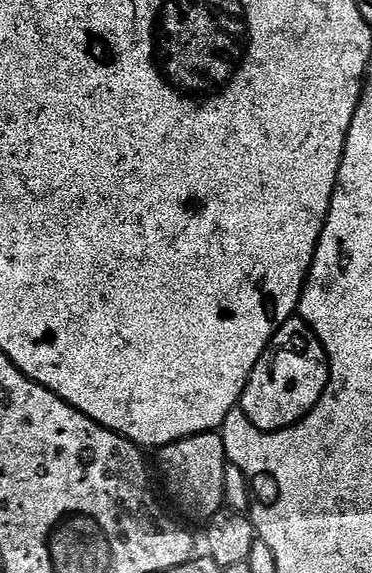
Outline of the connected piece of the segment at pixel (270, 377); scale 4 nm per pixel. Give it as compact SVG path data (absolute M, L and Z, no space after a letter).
M293 316L274 334L274 340L254 365L239 409L259 431L271 433L295 426L316 406L328 384L327 353L306 321Z

